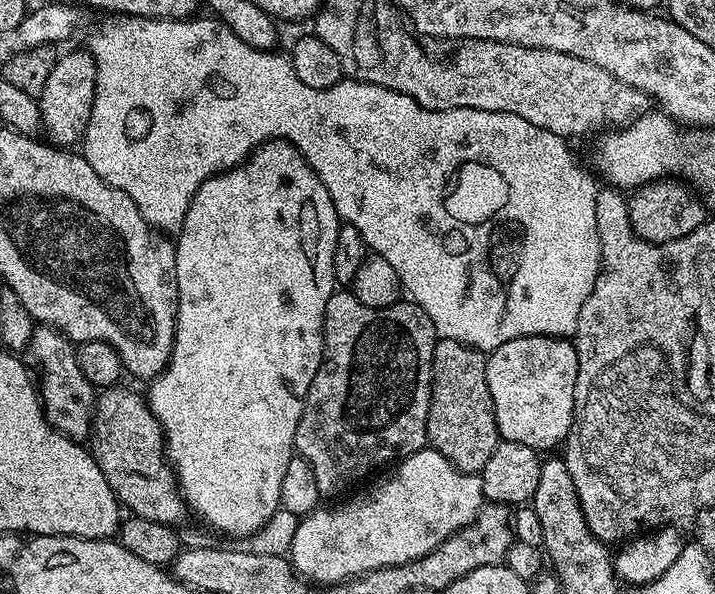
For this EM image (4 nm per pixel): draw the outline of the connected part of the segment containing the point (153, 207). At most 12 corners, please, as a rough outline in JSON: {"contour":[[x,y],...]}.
{"contour":[[108,18],[82,154],[179,233],[287,140],[439,339],[575,337],[598,183],[219,20]]}

